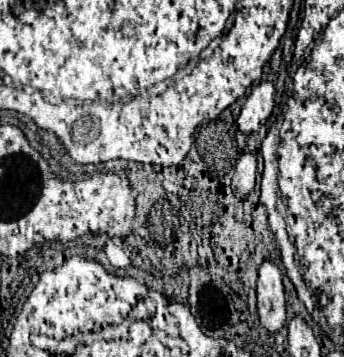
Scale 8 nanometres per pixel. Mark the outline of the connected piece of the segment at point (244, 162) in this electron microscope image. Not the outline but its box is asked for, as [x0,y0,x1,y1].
[233,153,257,199]

